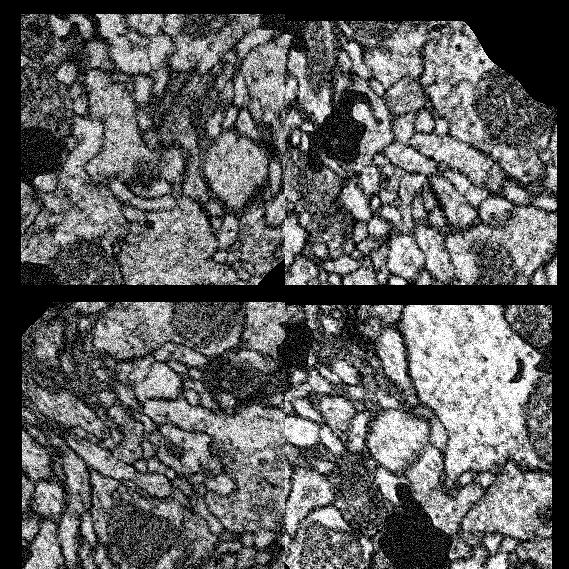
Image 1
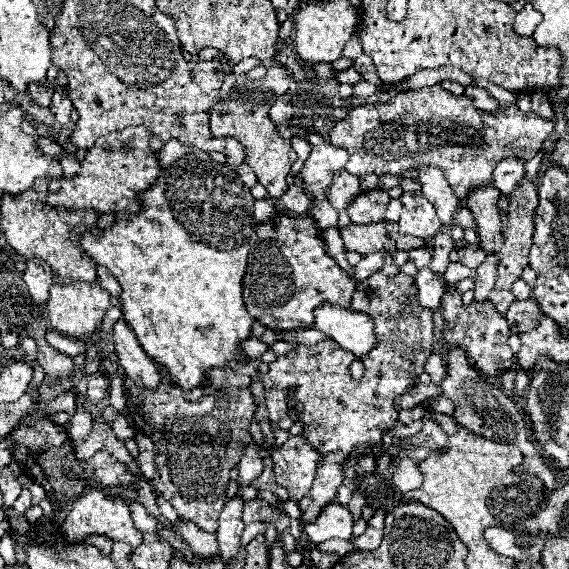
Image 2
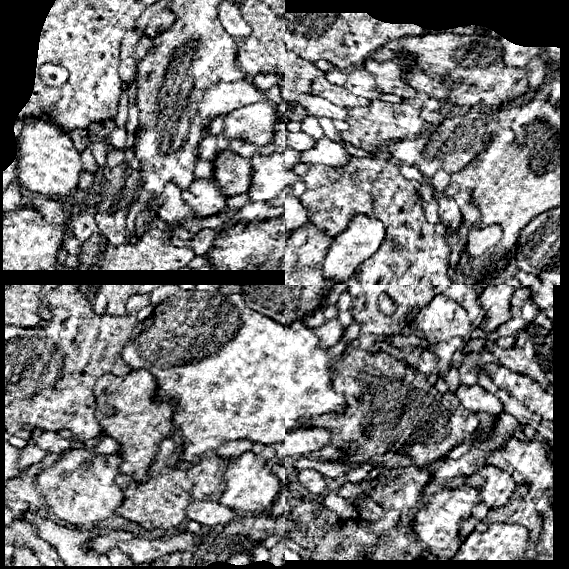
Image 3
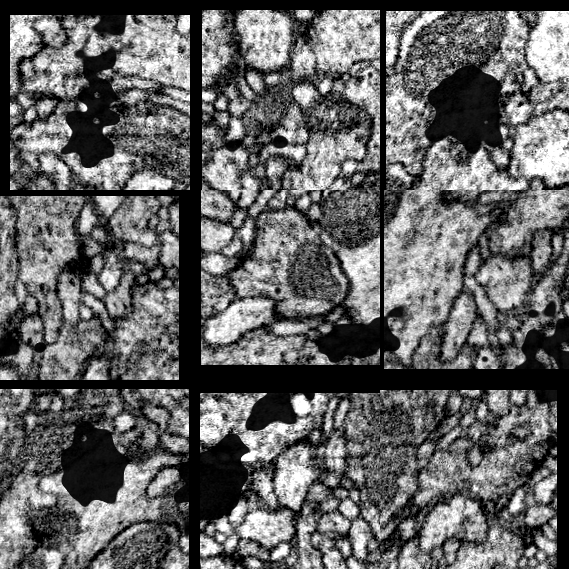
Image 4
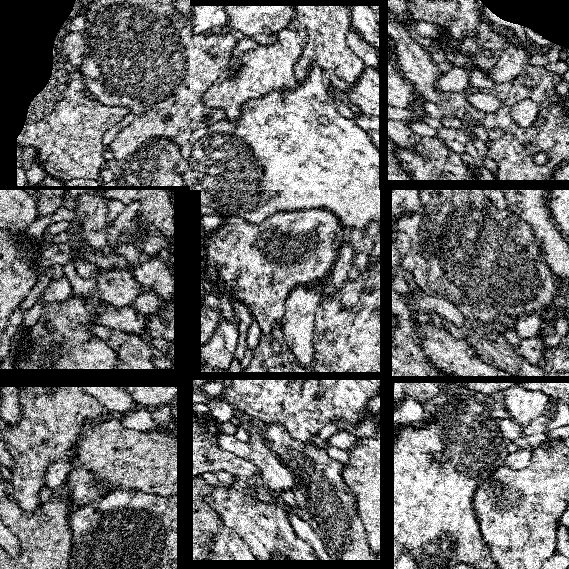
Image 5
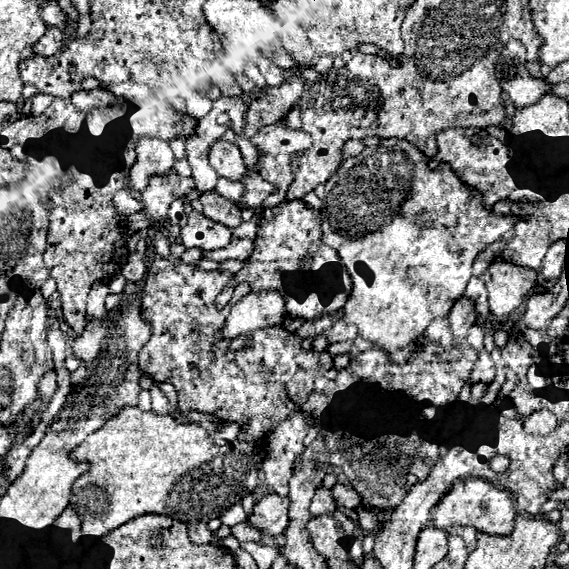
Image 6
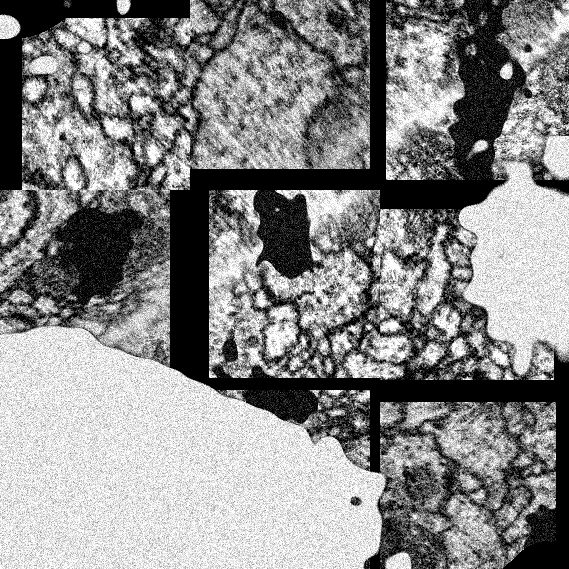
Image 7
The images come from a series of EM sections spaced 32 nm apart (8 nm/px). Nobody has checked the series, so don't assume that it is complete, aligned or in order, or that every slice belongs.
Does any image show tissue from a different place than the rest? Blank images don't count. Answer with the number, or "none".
none

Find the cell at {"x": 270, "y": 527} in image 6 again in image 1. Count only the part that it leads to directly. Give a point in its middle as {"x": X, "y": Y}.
{"x": 162, "y": 382}

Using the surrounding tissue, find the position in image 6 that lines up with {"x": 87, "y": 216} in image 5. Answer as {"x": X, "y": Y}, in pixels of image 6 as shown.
{"x": 276, "y": 98}

